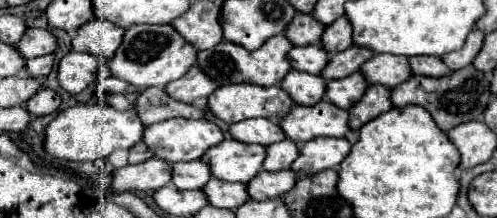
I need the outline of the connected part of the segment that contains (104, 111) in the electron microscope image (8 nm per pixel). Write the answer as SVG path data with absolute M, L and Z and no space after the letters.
M78 104L64 112L60 112L46 128L46 152L64 158L64 160L100 160L108 158L114 150L130 150L136 142L144 136L144 124L134 108L130 110L116 110L112 106L90 106Z

